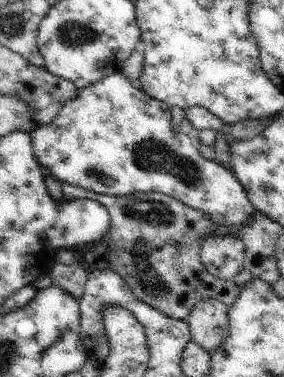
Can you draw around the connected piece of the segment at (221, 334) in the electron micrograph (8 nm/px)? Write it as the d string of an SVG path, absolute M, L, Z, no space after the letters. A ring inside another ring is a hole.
M218 299L199 301L186 319L190 338L212 354L229 335L228 311L229 306Z

